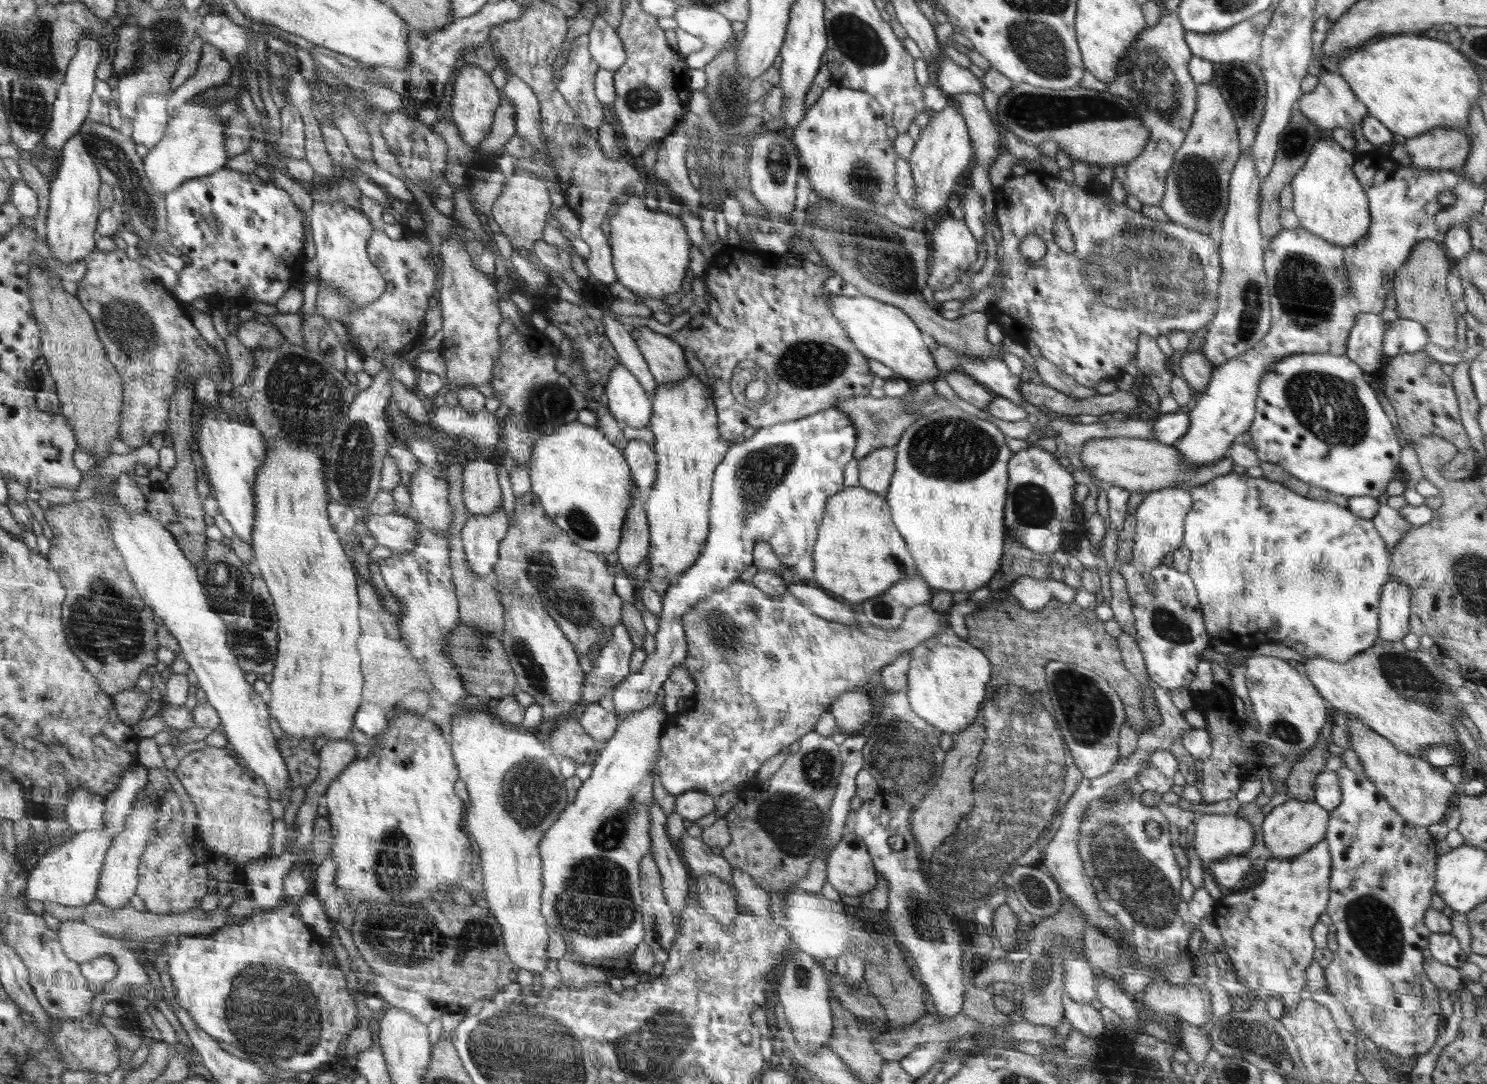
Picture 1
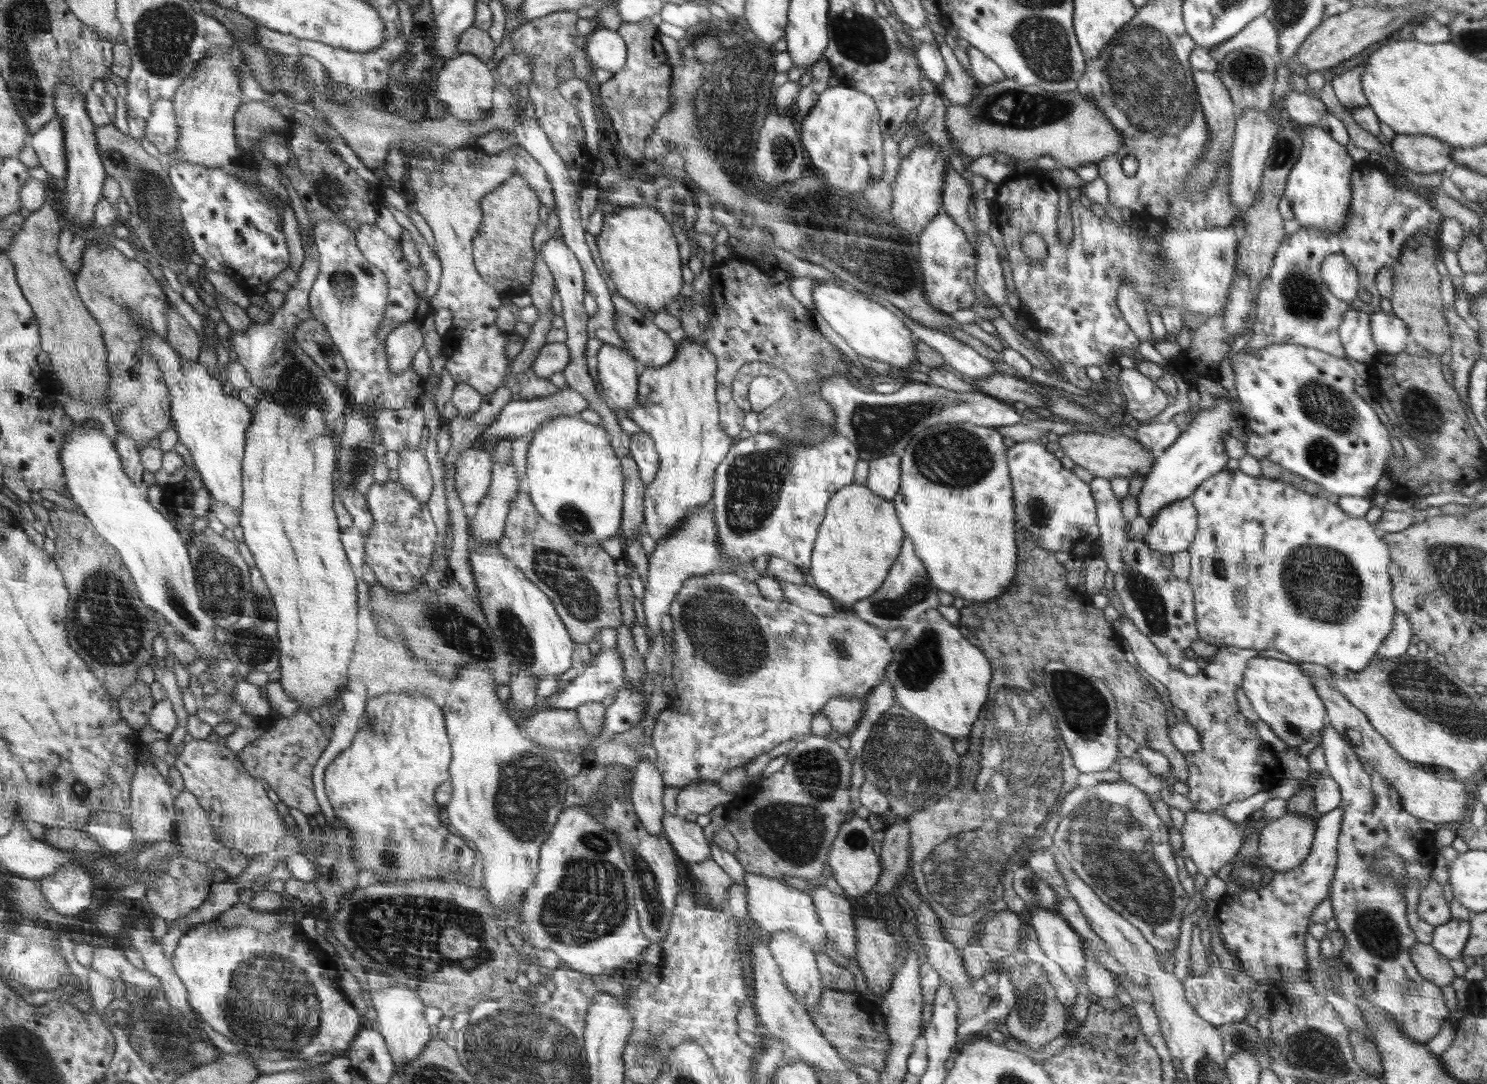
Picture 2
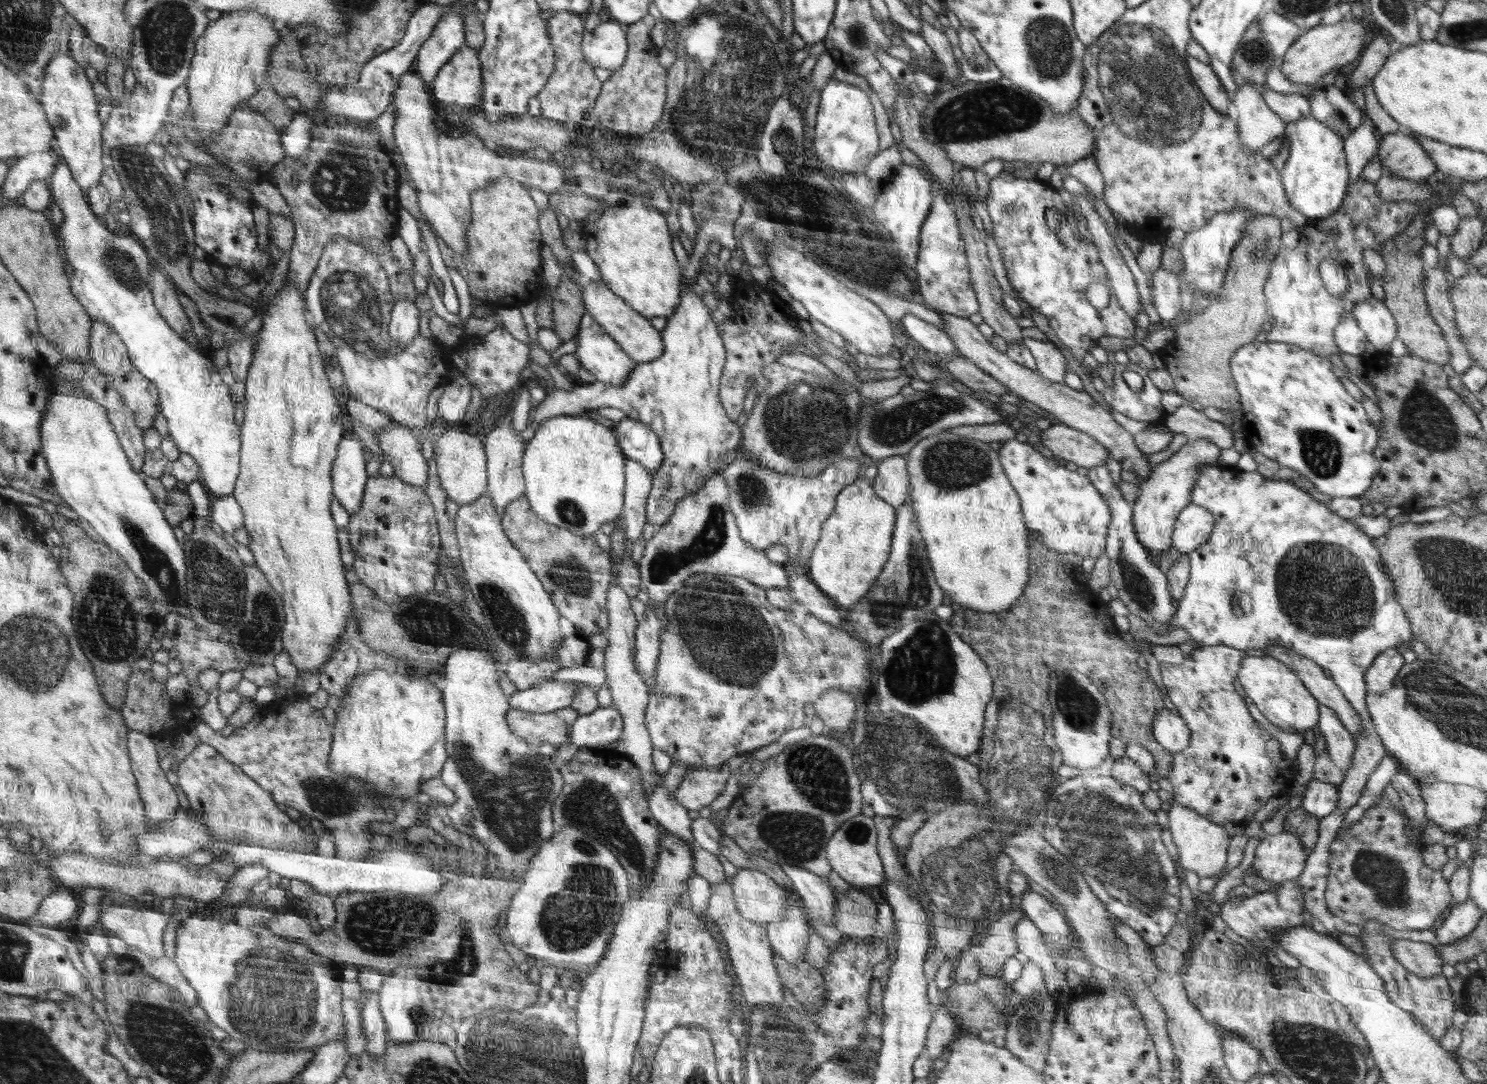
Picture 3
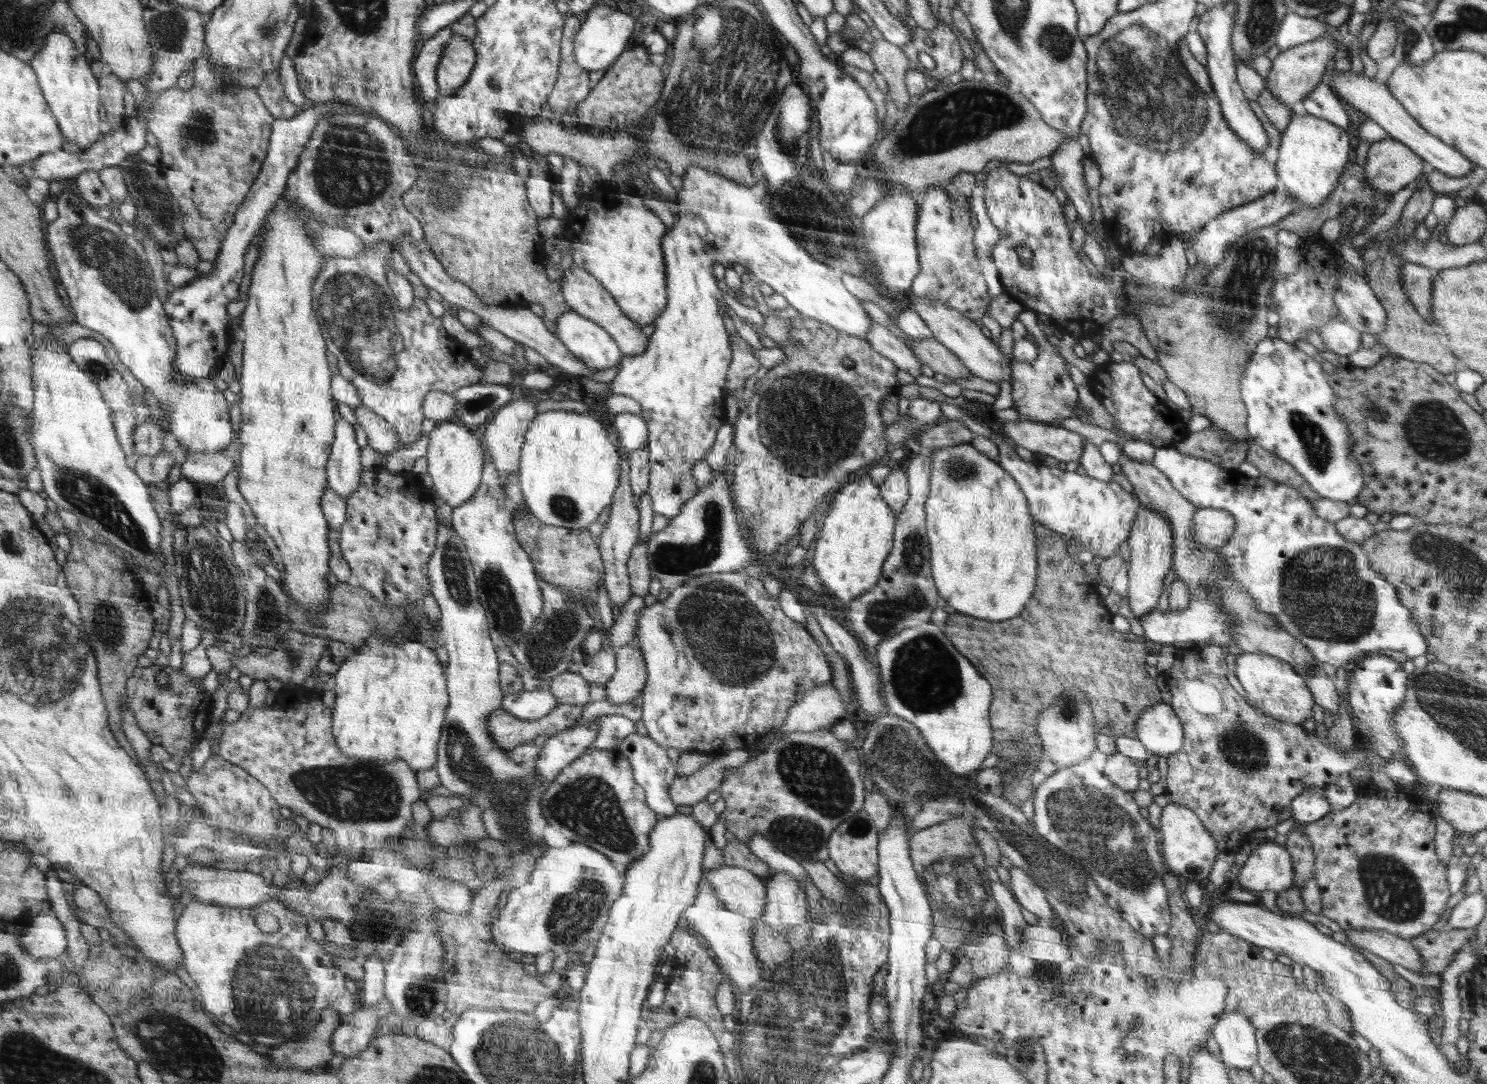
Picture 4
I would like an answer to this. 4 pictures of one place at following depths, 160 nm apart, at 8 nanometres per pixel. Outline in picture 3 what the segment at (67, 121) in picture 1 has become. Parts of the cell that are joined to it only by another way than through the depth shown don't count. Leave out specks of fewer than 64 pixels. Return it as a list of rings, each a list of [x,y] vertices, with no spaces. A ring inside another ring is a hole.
[[[55,141],[53,150],[58,154],[58,165],[53,176],[54,204],[58,205],[65,221],[59,229],[63,245],[66,246],[66,258],[74,270],[72,274],[72,289],[82,306],[91,318],[100,322],[108,322],[120,334],[128,349],[129,358],[142,375],[150,379],[159,391],[162,416],[166,419],[168,432],[180,453],[190,454],[200,467],[200,480],[212,497],[233,495],[236,490],[236,476],[238,476],[238,450],[240,450],[240,428],[234,424],[234,404],[230,398],[230,388],[222,382],[216,365],[208,362],[196,349],[186,344],[184,338],[177,333],[162,318],[153,299],[150,286],[150,260],[144,244],[140,243],[132,234],[116,236],[106,226],[100,224],[99,216],[94,216],[88,202],[84,200],[82,190],[74,182],[73,173],[66,162],[63,152]]]

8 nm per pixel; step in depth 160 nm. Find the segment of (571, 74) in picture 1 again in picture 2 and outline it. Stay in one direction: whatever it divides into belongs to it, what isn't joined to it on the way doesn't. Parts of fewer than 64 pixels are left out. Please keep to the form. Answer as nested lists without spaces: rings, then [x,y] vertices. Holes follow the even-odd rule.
[[[570,78],[570,80],[566,80],[559,85],[559,90],[565,99],[576,107],[578,114],[581,115],[588,151],[593,156],[597,156],[601,136],[598,134],[598,121],[596,121],[592,92],[589,89],[588,82],[584,79]]]

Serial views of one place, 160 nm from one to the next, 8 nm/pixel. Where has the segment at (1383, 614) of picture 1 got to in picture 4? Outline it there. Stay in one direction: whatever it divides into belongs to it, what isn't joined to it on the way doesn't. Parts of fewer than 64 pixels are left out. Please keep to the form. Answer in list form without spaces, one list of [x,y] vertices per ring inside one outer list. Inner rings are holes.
[[[1371,655],[1358,661],[1349,681],[1347,702],[1355,716],[1359,737],[1362,734],[1367,736],[1367,742],[1383,759],[1408,762],[1402,741],[1399,741],[1399,736],[1393,727],[1395,710],[1403,703],[1409,682],[1409,674],[1404,671],[1402,663],[1386,655]]]

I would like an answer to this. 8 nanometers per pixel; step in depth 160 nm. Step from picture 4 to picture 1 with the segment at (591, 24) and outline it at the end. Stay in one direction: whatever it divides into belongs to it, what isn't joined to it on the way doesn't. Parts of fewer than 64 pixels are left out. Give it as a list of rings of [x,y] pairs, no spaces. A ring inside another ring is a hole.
[[[597,15],[592,25],[590,35],[590,54],[601,69],[612,72],[621,69],[624,60],[628,60],[628,52],[621,41],[617,29]]]

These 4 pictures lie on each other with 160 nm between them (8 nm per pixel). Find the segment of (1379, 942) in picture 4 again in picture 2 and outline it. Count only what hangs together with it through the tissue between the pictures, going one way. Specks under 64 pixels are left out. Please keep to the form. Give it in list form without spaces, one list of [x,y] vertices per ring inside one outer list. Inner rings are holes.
[[[1418,942],[1410,948],[1410,959],[1416,966],[1418,973],[1436,986],[1442,987],[1452,984],[1456,977],[1449,965],[1449,960],[1440,956],[1431,944]]]

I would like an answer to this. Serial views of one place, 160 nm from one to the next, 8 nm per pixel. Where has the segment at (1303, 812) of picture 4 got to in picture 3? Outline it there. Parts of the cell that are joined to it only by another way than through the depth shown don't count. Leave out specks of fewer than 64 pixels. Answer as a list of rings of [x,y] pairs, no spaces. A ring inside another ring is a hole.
[[[1313,779],[1304,788],[1301,807],[1323,821],[1337,807],[1338,801],[1338,786]]]

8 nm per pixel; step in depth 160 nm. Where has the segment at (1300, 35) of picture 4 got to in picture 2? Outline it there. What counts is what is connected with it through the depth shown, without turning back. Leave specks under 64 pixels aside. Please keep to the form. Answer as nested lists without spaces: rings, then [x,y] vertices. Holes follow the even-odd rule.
[[[1266,15],[1257,16],[1246,28],[1230,37],[1226,42],[1208,48],[1215,61],[1222,60],[1229,52],[1240,49],[1257,49],[1275,58],[1279,54],[1278,30]]]

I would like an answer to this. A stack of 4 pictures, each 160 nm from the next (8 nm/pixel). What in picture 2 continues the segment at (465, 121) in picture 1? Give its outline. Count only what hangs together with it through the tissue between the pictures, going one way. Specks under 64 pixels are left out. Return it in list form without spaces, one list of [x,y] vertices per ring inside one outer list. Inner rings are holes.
[[[462,53],[449,59],[436,78],[436,98],[445,102],[448,113],[465,121],[482,121],[492,110],[492,90],[496,80],[492,70],[488,74],[488,66],[477,56]]]

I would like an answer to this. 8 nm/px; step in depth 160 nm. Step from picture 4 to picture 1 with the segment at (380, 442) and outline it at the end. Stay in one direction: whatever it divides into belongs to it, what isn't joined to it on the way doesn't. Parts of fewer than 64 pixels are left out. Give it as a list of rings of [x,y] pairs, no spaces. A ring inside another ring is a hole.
[[[419,463],[419,468],[410,478],[412,511],[416,513],[420,526],[436,529],[447,540],[454,516],[449,502],[449,484],[432,475],[426,465]]]

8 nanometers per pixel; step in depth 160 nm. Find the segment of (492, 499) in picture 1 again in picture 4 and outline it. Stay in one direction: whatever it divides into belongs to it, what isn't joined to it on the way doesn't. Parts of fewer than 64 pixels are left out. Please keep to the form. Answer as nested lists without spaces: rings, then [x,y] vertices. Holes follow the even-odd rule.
[[[444,421],[428,434],[428,474],[434,482],[432,490],[440,499],[455,509],[473,498],[484,478],[485,448],[481,440],[475,438],[468,428]]]

